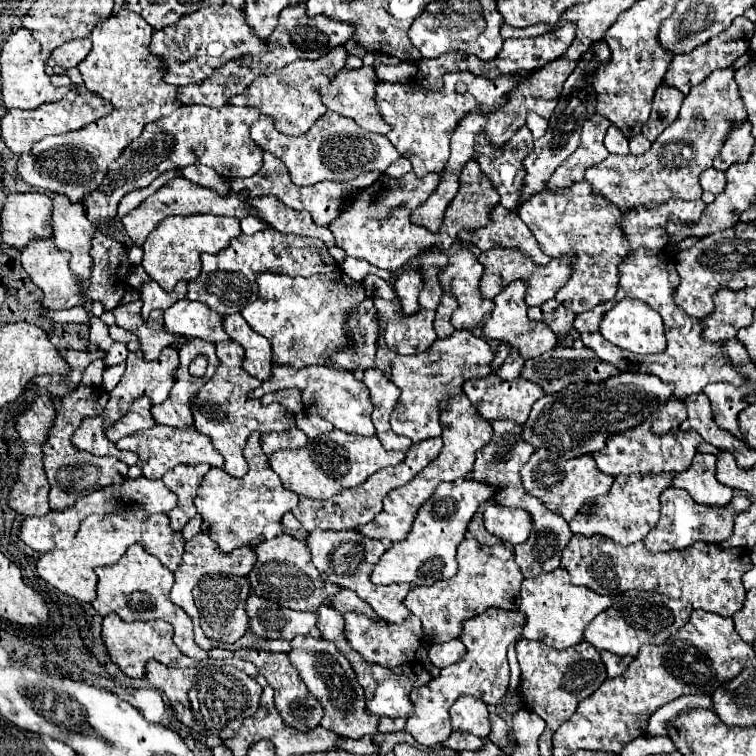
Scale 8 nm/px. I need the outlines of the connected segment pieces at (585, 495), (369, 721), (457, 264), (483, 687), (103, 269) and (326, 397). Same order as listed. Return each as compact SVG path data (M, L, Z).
M543 447L537 449L531 455L531 459L523 465L521 479L523 479L527 493L531 493L533 497L539 497L551 511L559 513L565 521L571 521L579 513L583 503L609 493L611 483L613 483L611 475L599 473L599 469L595 469L595 461L591 455L579 455L573 459L563 459L557 455L553 457Z
M299 635L291 641L291 647L293 647L293 651L289 653L291 663L299 671L309 693L313 693L325 709L321 727L325 727L337 735L351 737L351 739L361 739L363 735L377 733L379 719L375 715L367 713L363 687L357 685L355 671L345 661L345 657L335 649L335 645L331 645L329 641L323 641L323 639L315 639L311 635Z
M467 247L455 251L449 257L447 267L439 271L441 287L445 287L459 303L453 311L453 325L457 329L475 329L483 323L487 313L491 313L493 303L483 299L479 293L479 281L483 275L483 265L479 265L473 251Z
M487 609L483 615L475 615L463 621L463 631L459 639L463 641L467 653L455 665L441 669L441 675L433 679L429 685L419 687L411 693L411 701L415 705L413 717L407 719L405 731L409 731L417 743L425 747L433 747L437 743L447 741L451 733L449 709L457 701L459 695L473 695L487 705L497 705L509 687L509 663L507 663L507 647L521 639L521 629L525 625L525 617L521 611L505 611L505 609Z
M97 231L90 254L93 269L85 297L101 301L105 311L111 311L121 303L125 291L129 289L131 263L127 259L127 251L119 239Z
M273 365L271 369L271 379L263 381L261 387L253 389L249 395L261 399L263 393L279 391L283 387L299 387L303 395L303 405L305 413L309 415L319 415L327 421L333 423L333 427L345 431L345 433L355 433L355 435L375 435L375 427L371 423L371 411L373 405L369 401L367 387L353 377L353 373L327 367L327 365L313 365L313 367L303 367L303 369L293 369L289 365Z

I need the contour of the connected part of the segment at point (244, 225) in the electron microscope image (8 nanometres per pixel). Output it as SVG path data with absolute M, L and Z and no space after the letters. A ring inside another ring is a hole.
M247 215L241 219L241 229L245 235L253 235L261 229L265 229L267 225L263 225L263 221L259 221L259 217L253 217L253 215Z

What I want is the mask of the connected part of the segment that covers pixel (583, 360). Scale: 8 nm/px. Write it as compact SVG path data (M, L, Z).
M555 347L555 349L547 351L547 353L539 355L539 357L527 359L523 369L521 369L521 377L527 377L527 381L533 381L533 383L541 385L545 393L559 393L567 385L579 383L579 381L591 381L591 383L605 381L605 379L613 377L615 373L617 371L613 367L609 367L599 357L595 357L595 353L591 353L591 349L587 349L587 347L573 347L573 349Z

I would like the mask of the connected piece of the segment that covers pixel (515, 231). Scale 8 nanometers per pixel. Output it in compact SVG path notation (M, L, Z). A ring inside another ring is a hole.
M497 205L491 213L491 225L487 229L477 229L477 231L463 231L459 235L461 241L469 241L475 245L479 251L489 251L489 249L501 249L501 247L511 247L519 249L525 257L531 257L535 265L547 265L551 257L541 253L539 243L527 229L527 225L519 219L517 213L505 209L503 205Z

